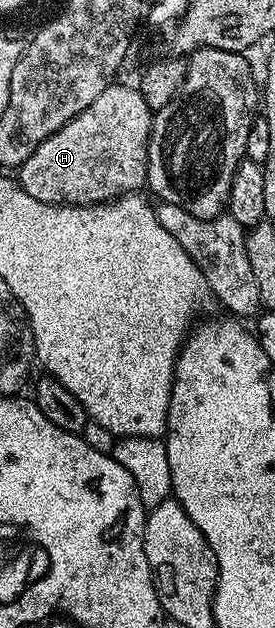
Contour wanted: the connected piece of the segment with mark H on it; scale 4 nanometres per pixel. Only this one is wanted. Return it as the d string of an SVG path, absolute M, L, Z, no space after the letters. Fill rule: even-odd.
M118 85L104 88L104 92L100 92L100 96L96 96L96 100L84 108L84 112L61 126L58 133L48 136L48 140L44 140L40 148L36 148L36 152L32 152L32 156L17 167L16 181L24 192L53 206L92 206L100 202L113 202L115 198L141 191L147 185L146 153L150 143L152 112L148 104L144 104L142 93L133 85Z

